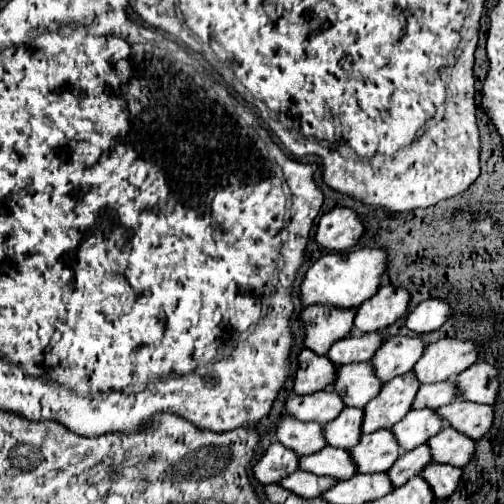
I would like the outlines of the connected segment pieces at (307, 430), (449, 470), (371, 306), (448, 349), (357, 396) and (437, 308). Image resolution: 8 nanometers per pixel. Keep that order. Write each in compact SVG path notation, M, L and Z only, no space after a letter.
M282 418L274 430L276 440L294 450L296 454L314 454L326 446L320 424L314 422L296 422L294 418Z
M430 464L420 472L420 478L428 482L434 498L448 498L460 486L462 468Z
M382 286L378 292L358 306L354 328L360 332L378 332L408 312L408 292L402 288Z
M442 338L424 348L422 358L412 368L420 384L434 384L456 378L460 370L476 362L476 344Z
M370 362L364 364L348 364L336 368L336 378L332 380L332 390L340 394L344 406L364 408L370 398L380 392L380 382L376 382L376 374L372 376Z
M426 300L406 314L402 326L416 334L426 334L438 330L450 318L450 314L452 310L444 300Z

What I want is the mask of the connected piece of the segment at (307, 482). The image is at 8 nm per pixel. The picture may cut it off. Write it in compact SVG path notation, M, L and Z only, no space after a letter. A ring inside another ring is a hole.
M296 470L294 474L280 480L278 486L284 490L300 496L300 498L316 498L324 490L328 490L332 484L336 484L336 478L324 478L316 474L308 474L304 470Z

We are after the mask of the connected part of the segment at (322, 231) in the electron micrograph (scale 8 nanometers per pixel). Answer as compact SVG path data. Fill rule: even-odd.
M334 208L320 218L314 240L322 248L342 252L352 248L362 234L364 226L350 208Z

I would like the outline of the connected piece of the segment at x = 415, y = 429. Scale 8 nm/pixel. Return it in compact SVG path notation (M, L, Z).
M410 410L406 418L390 428L390 432L394 434L398 446L410 452L420 444L426 444L426 440L432 438L432 434L438 434L442 426L444 422L436 418L434 410Z

